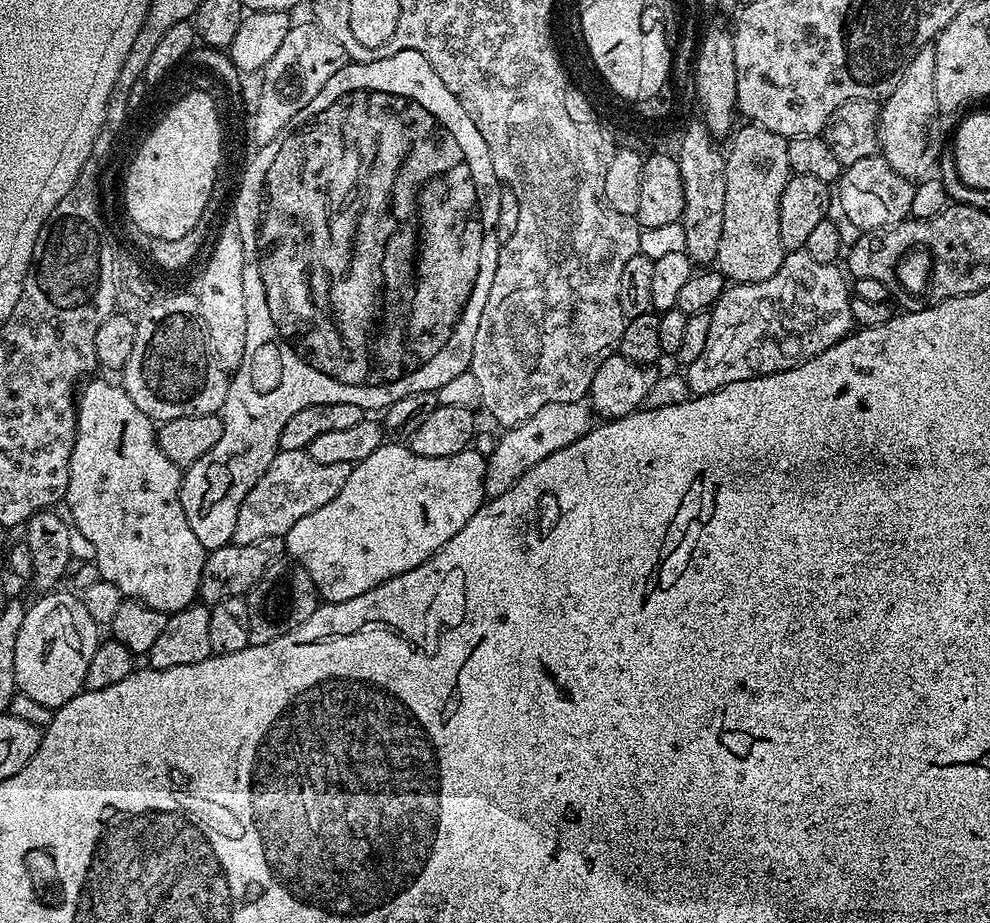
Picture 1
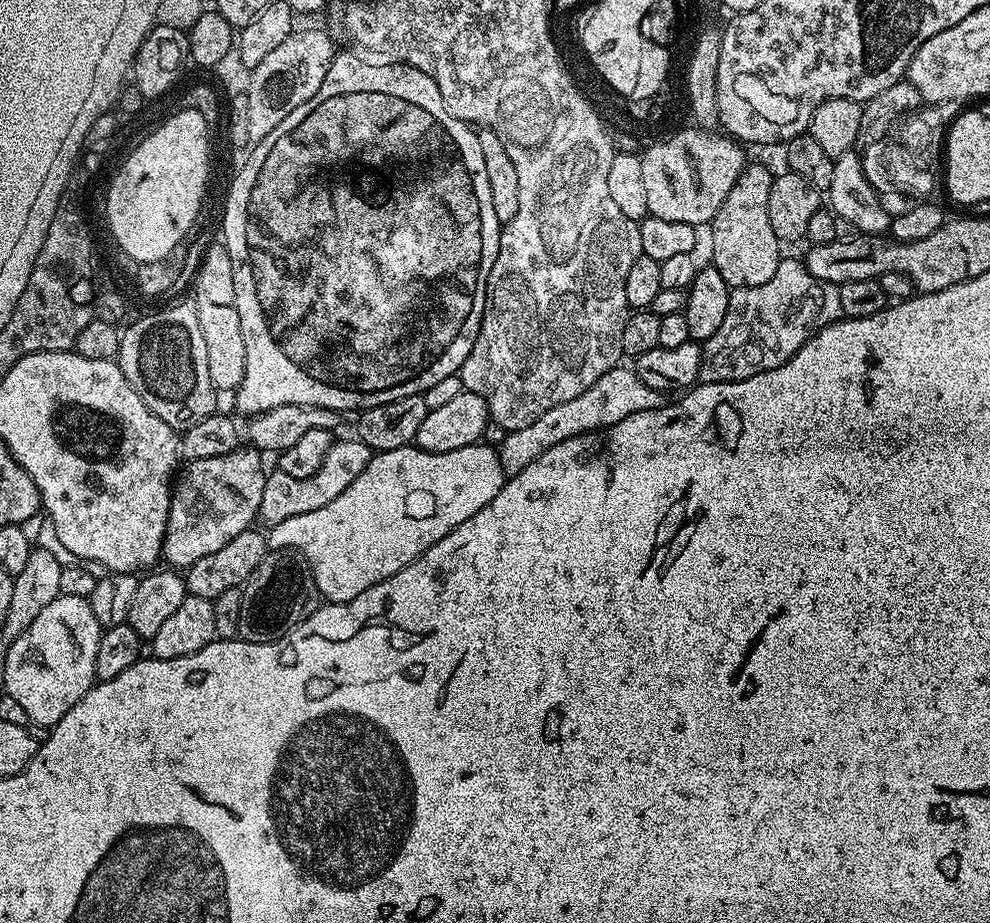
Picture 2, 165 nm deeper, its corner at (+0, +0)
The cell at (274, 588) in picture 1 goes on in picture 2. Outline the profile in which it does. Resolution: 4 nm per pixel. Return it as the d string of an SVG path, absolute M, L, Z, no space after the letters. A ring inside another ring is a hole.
M293 548L271 549L242 586L238 636L265 644L284 636L317 611L322 597L305 556Z

